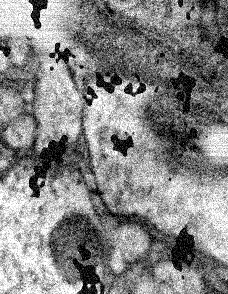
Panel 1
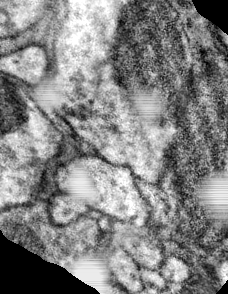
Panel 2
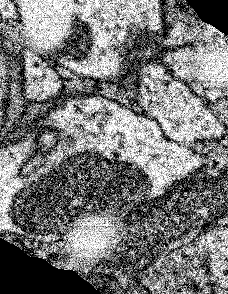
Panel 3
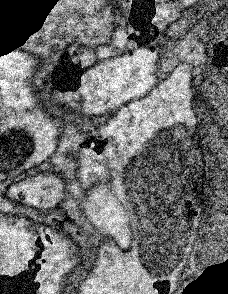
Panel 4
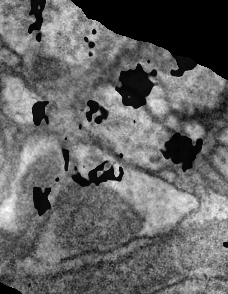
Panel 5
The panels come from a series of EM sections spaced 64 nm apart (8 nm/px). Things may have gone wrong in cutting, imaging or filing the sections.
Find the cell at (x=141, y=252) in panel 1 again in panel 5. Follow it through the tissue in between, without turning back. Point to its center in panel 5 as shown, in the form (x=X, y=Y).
(x=25, y=106)

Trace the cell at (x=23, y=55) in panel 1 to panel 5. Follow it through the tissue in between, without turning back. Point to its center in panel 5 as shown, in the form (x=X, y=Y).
(x=221, y=158)

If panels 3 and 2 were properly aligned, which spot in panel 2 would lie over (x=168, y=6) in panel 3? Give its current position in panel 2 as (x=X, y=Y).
(x=3, y=213)

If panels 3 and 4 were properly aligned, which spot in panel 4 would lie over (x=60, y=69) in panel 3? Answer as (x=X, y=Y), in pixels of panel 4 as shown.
(x=41, y=169)

